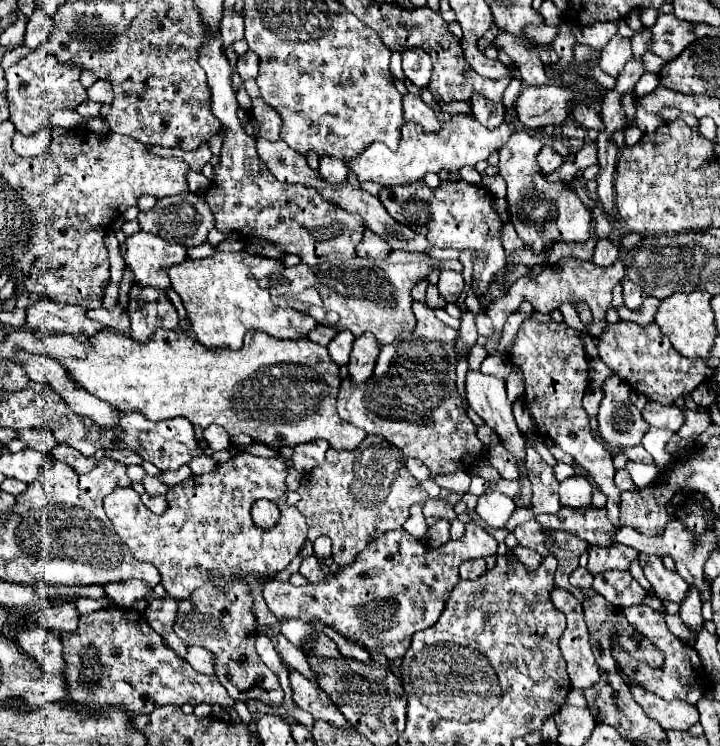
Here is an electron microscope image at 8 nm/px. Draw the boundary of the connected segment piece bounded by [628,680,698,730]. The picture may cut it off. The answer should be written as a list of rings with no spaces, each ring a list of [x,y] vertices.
[[[628,680],[630,692],[634,700],[642,706],[648,718],[656,720],[662,728],[676,728],[676,730],[688,730],[698,722],[698,708],[684,702],[684,700],[672,700],[666,702],[650,692],[646,692],[636,680]]]

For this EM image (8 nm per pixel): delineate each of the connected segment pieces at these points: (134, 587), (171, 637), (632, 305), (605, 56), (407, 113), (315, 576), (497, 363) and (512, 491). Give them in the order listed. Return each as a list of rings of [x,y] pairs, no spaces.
[[[128,580],[125,583],[110,583],[105,586],[106,596],[121,608],[131,608],[136,600],[152,592],[148,584],[140,580]]]
[[[170,632],[170,634],[166,634],[164,636],[164,640],[166,640],[166,646],[170,646],[176,654],[178,654],[178,658],[186,658],[186,652],[188,652],[188,646],[184,644],[184,640],[180,640],[174,632]]]
[[[626,280],[622,284],[622,288],[624,288],[624,306],[630,308],[630,310],[638,310],[642,306],[644,298],[646,298],[646,292],[638,284],[634,284],[630,280]]]
[[[612,36],[612,40],[600,50],[600,60],[598,66],[610,74],[610,76],[618,76],[618,72],[624,68],[624,64],[632,60],[632,52],[630,52],[630,40],[624,36]]]
[[[406,92],[402,96],[402,108],[404,108],[404,120],[406,122],[416,122],[422,128],[428,128],[428,132],[434,132],[440,128],[440,122],[430,106],[426,106],[418,96]]]
[[[308,556],[308,558],[304,558],[304,562],[302,562],[302,566],[300,566],[300,572],[308,578],[308,582],[322,582],[324,576],[326,576],[324,570],[320,568],[316,556]]]
[[[494,354],[494,356],[488,356],[484,362],[482,362],[482,368],[486,374],[492,374],[492,376],[500,376],[500,378],[508,378],[510,374],[510,368],[512,364],[506,362],[504,356],[500,354]]]
[[[500,480],[500,482],[496,482],[496,484],[492,484],[492,488],[496,488],[498,492],[502,492],[502,494],[506,494],[506,496],[510,496],[510,498],[516,498],[516,494],[520,492],[520,482],[510,482],[510,480]]]

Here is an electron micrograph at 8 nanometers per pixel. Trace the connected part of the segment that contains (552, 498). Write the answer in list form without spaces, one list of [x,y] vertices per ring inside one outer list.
[[[532,448],[526,450],[524,466],[526,466],[526,476],[530,480],[530,488],[532,488],[532,500],[530,500],[530,508],[516,509],[502,527],[509,533],[512,533],[520,522],[534,520],[540,514],[554,514],[556,510],[560,510],[560,502],[558,502],[560,482],[556,480],[552,466],[548,466]]]

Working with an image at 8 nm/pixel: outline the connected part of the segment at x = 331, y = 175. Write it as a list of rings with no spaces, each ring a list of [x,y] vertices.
[[[322,156],[320,158],[320,174],[324,176],[324,180],[328,180],[330,184],[340,184],[346,180],[348,176],[348,168],[344,162],[332,158],[332,156]]]

